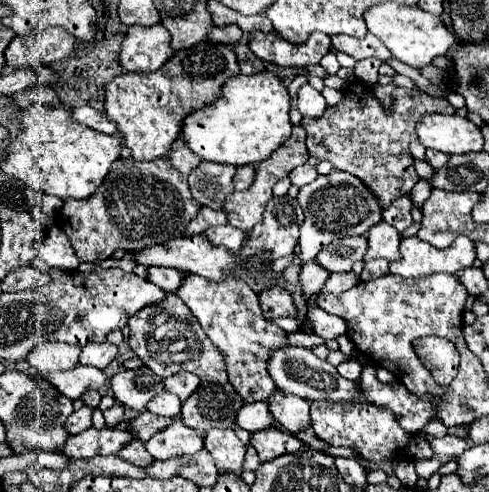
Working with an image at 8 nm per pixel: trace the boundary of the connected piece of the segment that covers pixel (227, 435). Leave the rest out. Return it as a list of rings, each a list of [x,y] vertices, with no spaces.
[[[232,428],[210,430],[204,436],[204,448],[212,454],[220,472],[224,472],[224,470],[240,472],[242,470],[246,446],[238,440],[238,436]]]

